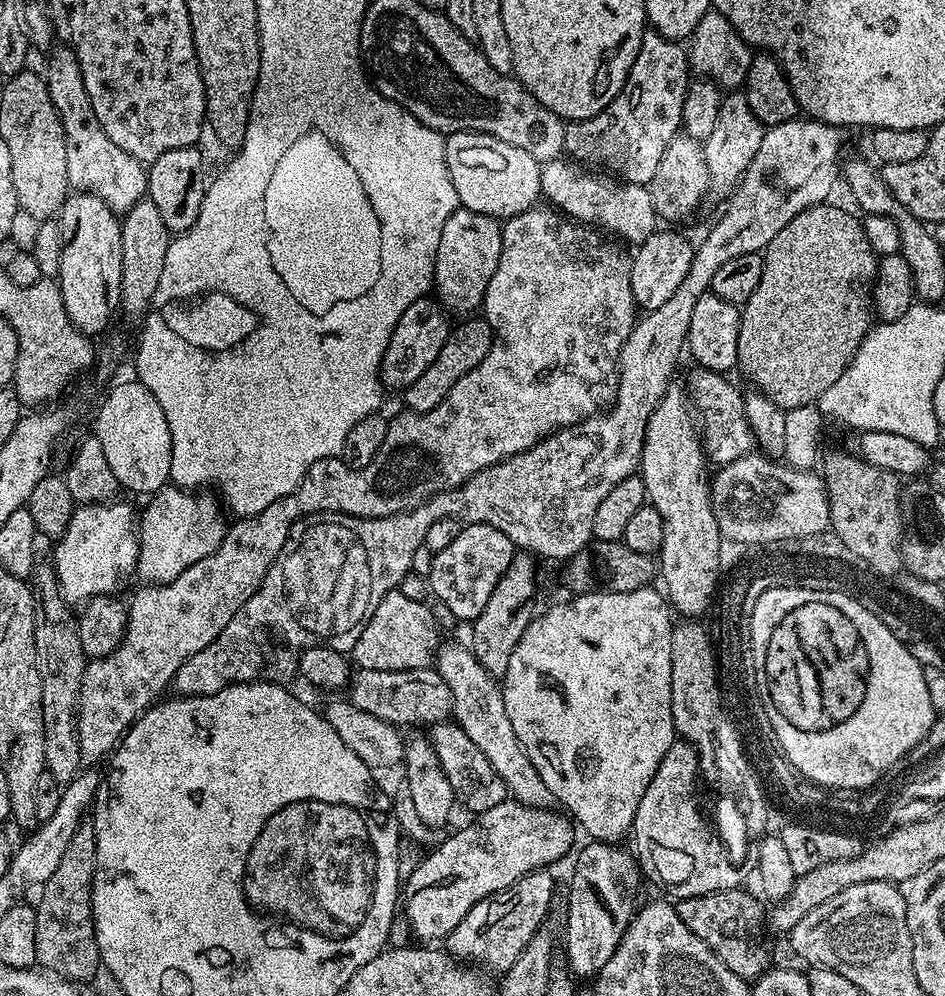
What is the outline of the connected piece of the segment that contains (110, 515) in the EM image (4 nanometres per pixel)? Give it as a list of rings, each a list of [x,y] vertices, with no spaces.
[[[118,503],[77,507],[70,518],[70,526],[55,541],[56,553],[50,560],[65,597],[84,602],[93,596],[107,596],[117,591],[115,588],[120,584],[120,572],[135,573],[140,553],[138,516],[135,511],[132,513],[130,505]]]

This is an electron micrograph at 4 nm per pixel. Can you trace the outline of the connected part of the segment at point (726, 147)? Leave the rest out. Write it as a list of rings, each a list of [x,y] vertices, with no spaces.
[[[732,90],[720,101],[718,122],[708,140],[703,141],[704,165],[708,171],[711,191],[731,193],[744,172],[754,162],[754,154],[758,154],[758,146],[762,146],[762,138],[766,125],[754,118],[754,110],[750,110],[750,102],[744,97],[743,91]]]

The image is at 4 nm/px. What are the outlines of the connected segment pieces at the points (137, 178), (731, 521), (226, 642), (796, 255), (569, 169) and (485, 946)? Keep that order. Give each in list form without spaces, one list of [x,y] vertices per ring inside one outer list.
[[[53,47],[50,55],[52,57],[48,60],[46,79],[50,98],[58,110],[66,138],[66,174],[69,185],[73,189],[91,192],[92,195],[102,198],[102,202],[106,202],[106,206],[112,212],[117,214],[129,212],[138,201],[148,196],[147,167],[130,154],[126,154],[126,150],[114,146],[110,138],[106,138],[90,106],[90,98],[82,82],[76,54],[71,47]]]
[[[749,454],[729,464],[719,465],[711,477],[712,509],[724,537],[760,541],[792,536],[792,532],[820,531],[827,520],[824,481],[815,471],[793,468],[784,462],[773,462],[764,454]]]
[[[258,586],[258,590],[249,600],[226,622],[226,630],[206,646],[206,650],[198,650],[182,666],[178,666],[176,676],[171,681],[171,687],[177,688],[177,693],[185,696],[209,696],[229,684],[246,684],[249,682],[263,682],[265,684],[287,685],[287,680],[296,680],[298,673],[292,668],[258,668],[260,654],[258,644],[260,638],[266,638],[266,588]]]
[[[832,203],[815,204],[802,210],[802,214],[790,218],[774,234],[762,253],[762,278],[754,286],[754,294],[740,308],[738,372],[749,376],[759,391],[785,410],[817,403],[821,394],[842,378],[874,320],[870,297],[878,257],[866,240],[861,217]]]
[[[564,156],[541,167],[540,191],[554,208],[571,219],[588,226],[597,226],[619,239],[632,241],[632,244],[642,243],[656,230],[658,224],[652,194],[645,185],[587,170]]]
[[[548,870],[528,872],[518,882],[514,882],[514,886],[493,896],[487,896],[485,900],[475,904],[470,910],[470,914],[466,914],[466,918],[462,918],[462,922],[458,922],[458,926],[454,926],[452,933],[447,936],[447,951],[461,961],[475,962],[477,965],[483,966],[489,973],[503,974],[507,972],[528,947],[532,935],[547,921],[544,919],[548,916],[548,907],[551,906],[552,895],[556,892],[556,884],[552,881],[550,873],[551,871]]]

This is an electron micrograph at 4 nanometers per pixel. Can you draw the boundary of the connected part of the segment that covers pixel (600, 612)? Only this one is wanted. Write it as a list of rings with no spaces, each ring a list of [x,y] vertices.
[[[655,587],[635,588],[629,592],[586,592],[571,597],[569,604],[556,604],[549,612],[537,615],[526,626],[522,638],[518,638],[518,646],[514,646],[514,654],[510,654],[510,666],[506,666],[506,674],[502,677],[502,691],[506,714],[510,714],[510,726],[514,726],[514,734],[518,742],[526,750],[530,762],[534,762],[534,770],[546,782],[553,797],[565,804],[567,815],[581,829],[589,832],[596,842],[620,842],[632,831],[634,814],[638,810],[638,802],[642,802],[642,794],[646,794],[646,786],[650,786],[650,778],[658,770],[666,750],[678,739],[672,703],[670,702],[670,670],[672,669],[672,651],[670,638],[674,627],[673,609],[670,607],[665,593]]]

